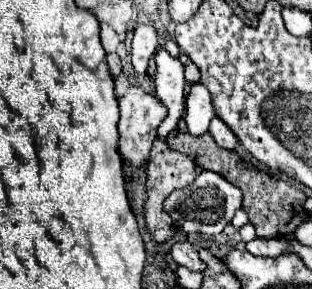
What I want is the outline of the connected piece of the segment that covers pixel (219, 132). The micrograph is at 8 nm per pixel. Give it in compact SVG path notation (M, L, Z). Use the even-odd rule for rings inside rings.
M213 117L211 121L211 127L209 127L209 133L213 135L213 139L217 141L219 147L225 147L225 149L235 149L235 143L237 143L237 137L229 131L229 127L219 119L219 117Z

